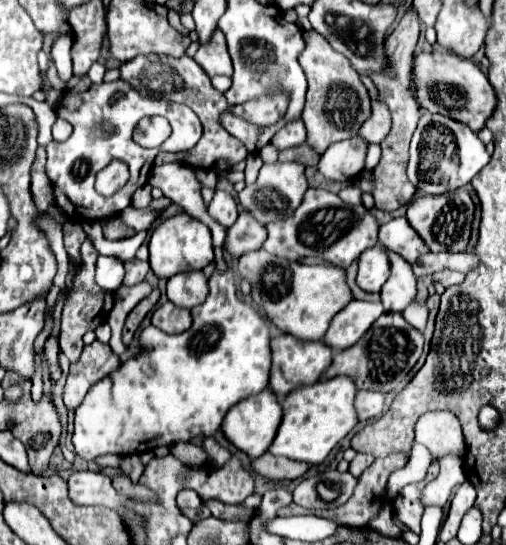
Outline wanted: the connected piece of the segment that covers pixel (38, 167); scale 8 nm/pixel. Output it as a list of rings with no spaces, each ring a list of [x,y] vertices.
[[[40,146],[36,150],[36,162],[32,164],[32,196],[34,196],[36,208],[40,208],[42,212],[48,210],[50,206],[54,206],[52,188],[50,188],[50,182],[44,174],[44,164],[46,164],[46,152]]]

